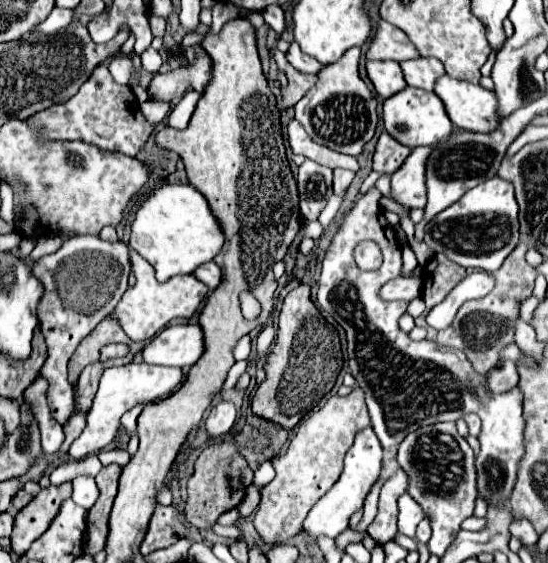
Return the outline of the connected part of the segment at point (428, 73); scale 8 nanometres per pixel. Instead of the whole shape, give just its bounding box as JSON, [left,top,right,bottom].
[399,57,445,91]

